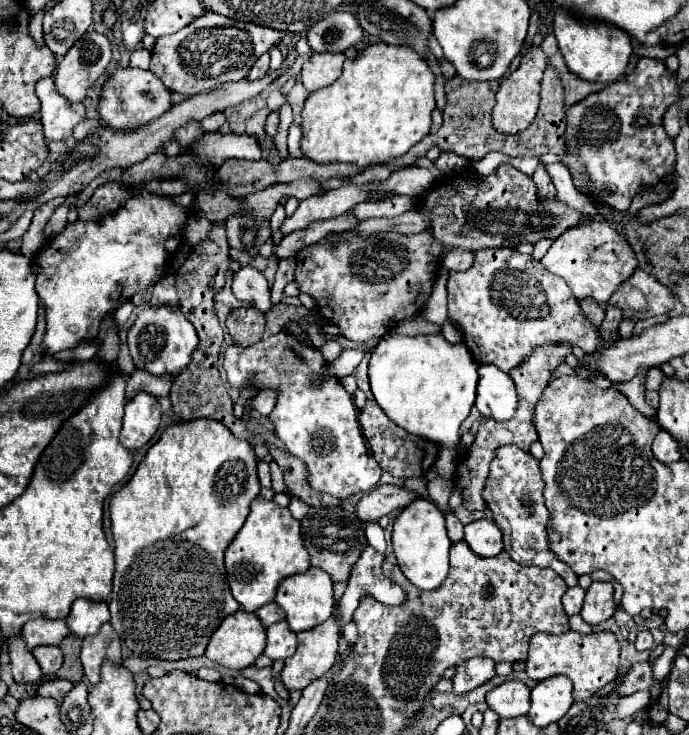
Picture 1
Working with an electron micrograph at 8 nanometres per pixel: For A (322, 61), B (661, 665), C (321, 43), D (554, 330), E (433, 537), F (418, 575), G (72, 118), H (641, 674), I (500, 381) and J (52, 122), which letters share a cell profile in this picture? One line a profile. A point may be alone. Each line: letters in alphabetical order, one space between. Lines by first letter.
A
B
C
D
E F
G J
H
I

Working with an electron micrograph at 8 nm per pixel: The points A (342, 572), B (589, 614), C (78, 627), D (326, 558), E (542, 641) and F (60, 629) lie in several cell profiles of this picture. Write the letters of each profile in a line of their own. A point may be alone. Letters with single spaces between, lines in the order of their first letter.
A D
B
C
E
F

